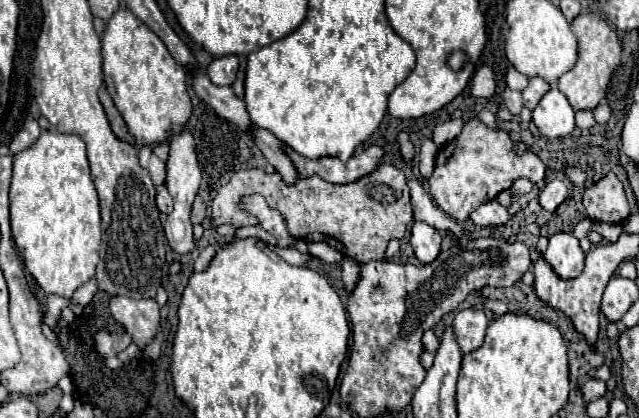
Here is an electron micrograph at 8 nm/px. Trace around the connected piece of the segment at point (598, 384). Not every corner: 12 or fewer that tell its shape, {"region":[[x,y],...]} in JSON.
{"region":[[590,378],[584,386],[584,400],[606,394],[604,380]]}

